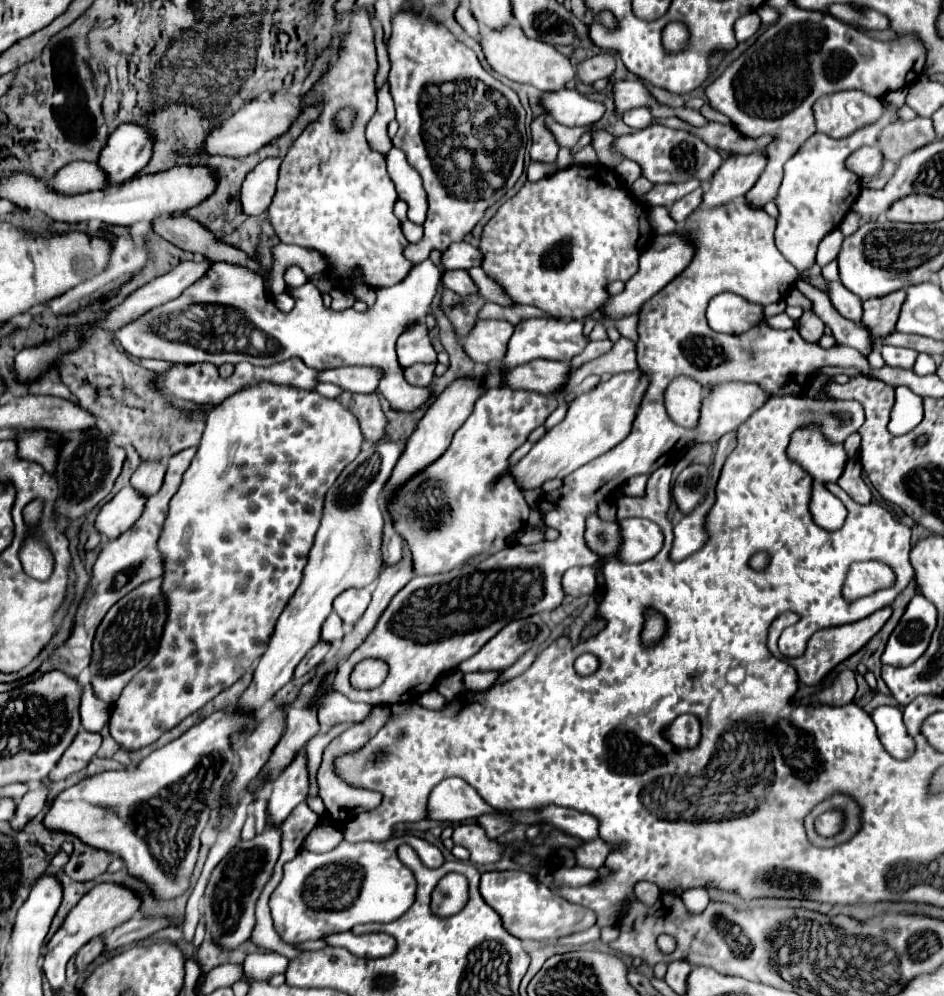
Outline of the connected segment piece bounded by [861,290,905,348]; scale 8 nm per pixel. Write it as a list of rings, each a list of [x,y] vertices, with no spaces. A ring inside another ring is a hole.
[[[905,290],[891,292],[881,298],[871,298],[863,302],[863,320],[861,324],[871,332],[875,348],[881,344],[877,342],[881,336],[891,334],[901,312],[901,304],[905,302]]]

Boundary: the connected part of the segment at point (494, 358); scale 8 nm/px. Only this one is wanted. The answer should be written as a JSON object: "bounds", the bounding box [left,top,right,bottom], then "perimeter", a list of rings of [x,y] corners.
{"bounds":[461,320,513,364],"perimeter":[[[477,320],[461,340],[463,350],[475,364],[499,364],[505,356],[513,326],[503,320]]]}

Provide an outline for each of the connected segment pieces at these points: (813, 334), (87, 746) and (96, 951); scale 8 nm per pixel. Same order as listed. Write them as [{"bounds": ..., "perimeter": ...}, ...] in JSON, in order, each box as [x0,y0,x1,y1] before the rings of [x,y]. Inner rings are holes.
[{"bounds":[799,312,825,344],"perimeter":[[[805,312],[799,320],[799,334],[805,342],[817,344],[821,340],[821,336],[825,334],[825,324],[817,318],[817,314]]]},{"bounds":[49,730,101,782],"perimeter":[[[79,730],[77,736],[73,738],[73,744],[69,744],[69,748],[65,750],[65,756],[61,756],[61,760],[57,762],[57,768],[53,768],[49,778],[53,782],[59,782],[69,774],[83,770],[89,764],[89,760],[95,756],[99,746],[101,746],[101,734]]]},{"bounds":[75,938,105,974],"perimeter":[[[93,938],[89,940],[89,944],[85,944],[79,952],[77,952],[77,958],[75,958],[75,964],[77,964],[77,974],[83,972],[101,952],[103,952],[105,944],[103,944],[103,938]]]}]

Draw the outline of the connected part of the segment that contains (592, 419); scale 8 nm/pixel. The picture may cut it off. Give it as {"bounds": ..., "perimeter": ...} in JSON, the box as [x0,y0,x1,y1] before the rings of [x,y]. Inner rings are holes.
{"bounds":[511,370,649,490],"perimeter":[[[633,370],[615,374],[607,382],[599,382],[593,390],[579,394],[569,404],[565,420],[551,428],[517,466],[511,466],[511,474],[515,476],[517,486],[533,490],[539,488],[545,480],[565,478],[589,460],[595,460],[615,448],[621,440],[625,440],[625,436],[629,436],[647,386],[649,378],[641,370]]]}

